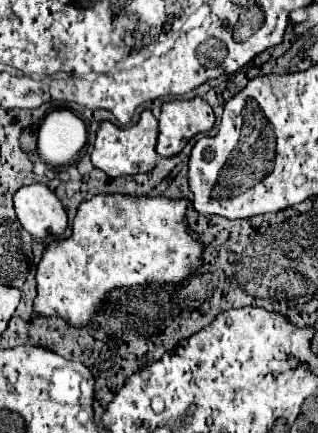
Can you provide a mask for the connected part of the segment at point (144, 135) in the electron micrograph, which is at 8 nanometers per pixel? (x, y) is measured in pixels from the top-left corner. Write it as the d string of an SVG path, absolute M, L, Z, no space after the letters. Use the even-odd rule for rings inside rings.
M149 109L141 113L141 119L131 125L131 127L115 127L111 121L103 121L97 129L95 137L95 147L91 153L91 163L95 169L101 169L107 177L115 179L121 175L137 175L137 173L149 173L155 163L157 163L157 153L155 153L155 143L157 143L157 119Z

